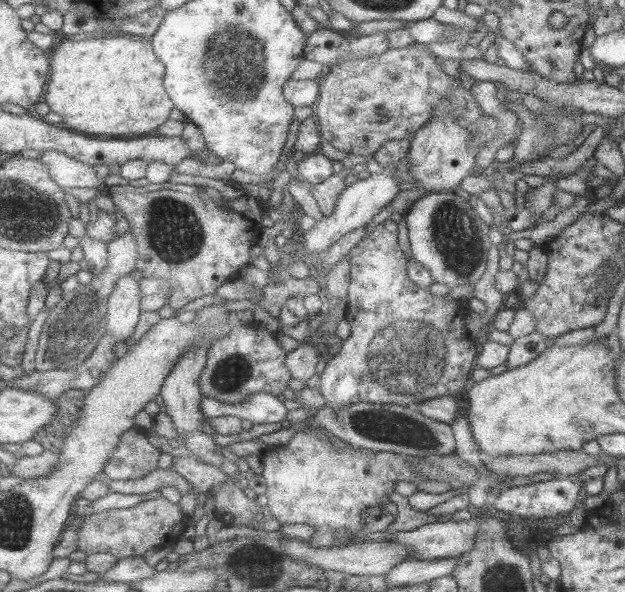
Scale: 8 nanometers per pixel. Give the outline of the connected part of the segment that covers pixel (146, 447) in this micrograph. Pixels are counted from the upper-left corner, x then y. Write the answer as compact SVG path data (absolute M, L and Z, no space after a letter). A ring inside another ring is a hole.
M135 426L122 436L105 465L112 479L140 479L158 469L162 451L148 441L147 432Z

